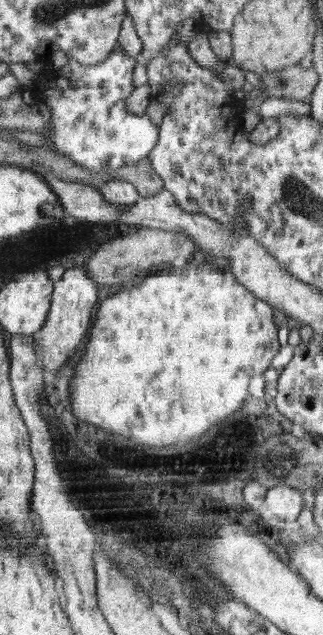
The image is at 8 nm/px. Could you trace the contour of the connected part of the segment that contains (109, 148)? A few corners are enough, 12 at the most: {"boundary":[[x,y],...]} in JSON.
{"boundary":[[137,57],[76,59],[47,81],[51,148],[90,172],[148,157],[160,126],[125,111]]}

